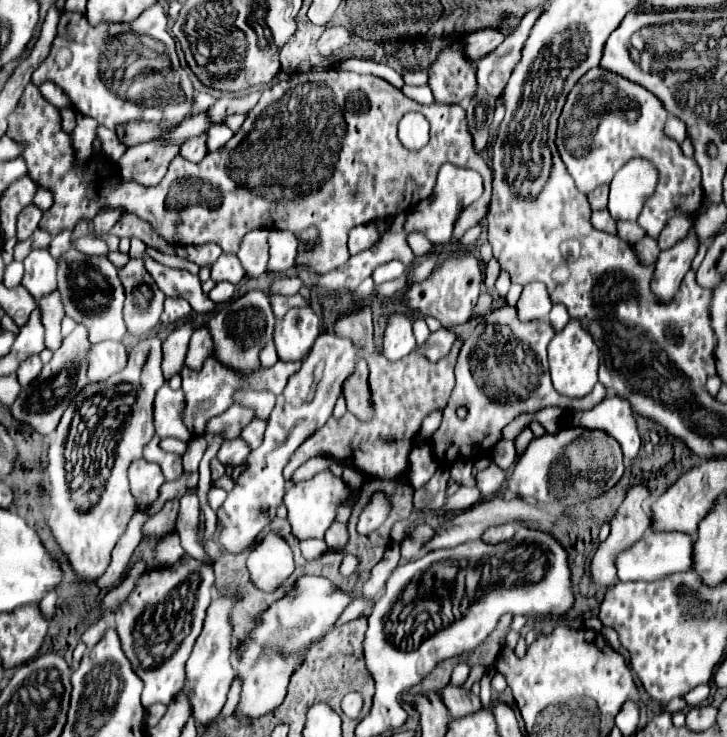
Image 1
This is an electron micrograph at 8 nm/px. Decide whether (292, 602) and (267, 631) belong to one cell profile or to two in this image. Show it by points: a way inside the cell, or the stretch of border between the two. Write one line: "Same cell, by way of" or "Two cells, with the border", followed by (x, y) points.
Same cell, by way of (271, 615)

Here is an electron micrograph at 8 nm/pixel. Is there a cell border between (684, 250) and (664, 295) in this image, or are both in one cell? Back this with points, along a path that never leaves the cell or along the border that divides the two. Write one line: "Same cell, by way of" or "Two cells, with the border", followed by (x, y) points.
Same cell, by way of (674, 267)

